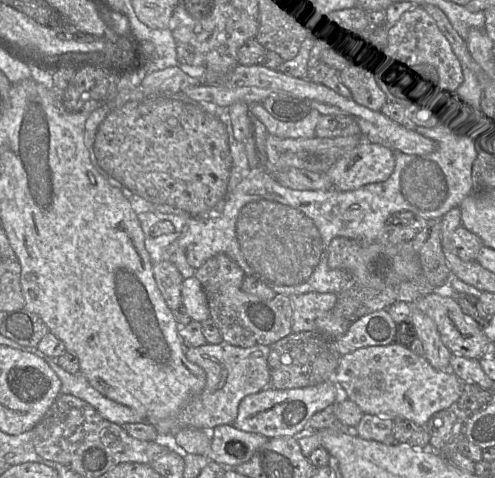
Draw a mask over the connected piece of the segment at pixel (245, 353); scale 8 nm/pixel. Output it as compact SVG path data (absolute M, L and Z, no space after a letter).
M224 341L198 347L184 346L186 358L205 371L206 385L200 394L189 399L175 414L179 429L194 427L210 432L219 425L233 425L243 398L270 386L269 351L266 345L242 348Z

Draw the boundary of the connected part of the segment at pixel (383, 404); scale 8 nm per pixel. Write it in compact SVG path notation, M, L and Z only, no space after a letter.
M395 342L386 346L360 348L341 356L333 380L342 388L347 398L356 403L364 414L392 420L405 418L422 427L425 427L435 413L449 409L458 401L464 384L451 370L438 371L424 356L416 355L410 348Z

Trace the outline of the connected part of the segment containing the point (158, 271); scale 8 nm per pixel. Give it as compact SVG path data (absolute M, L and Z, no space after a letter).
M169 261L153 264L153 274L159 291L167 306L177 309L182 305L181 288L183 277L177 267Z

